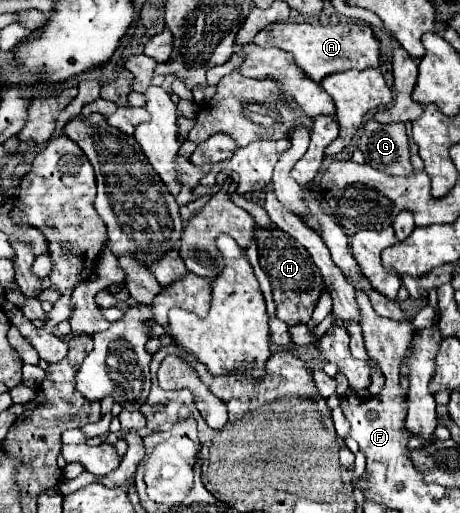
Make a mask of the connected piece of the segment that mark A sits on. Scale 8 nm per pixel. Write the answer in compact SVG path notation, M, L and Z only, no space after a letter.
M275 23L265 27L253 41L261 47L279 47L289 51L295 57L295 63L319 83L327 75L343 73L349 69L369 69L379 67L379 39L373 35L371 27L357 23L339 23L339 25L311 25L311 23Z

